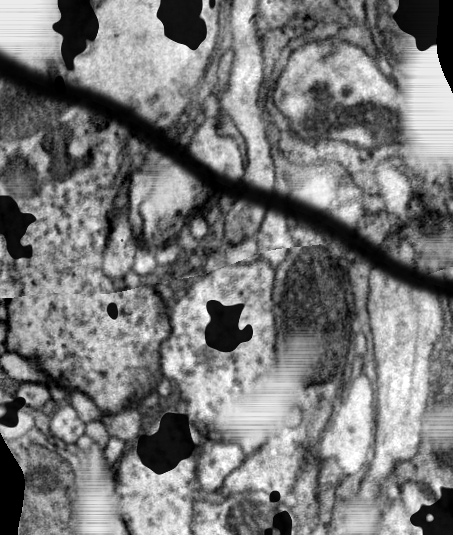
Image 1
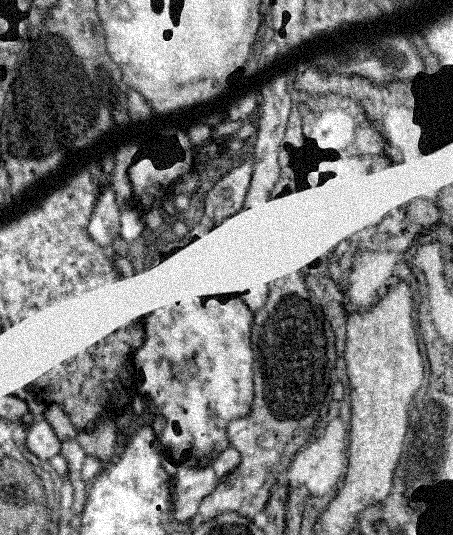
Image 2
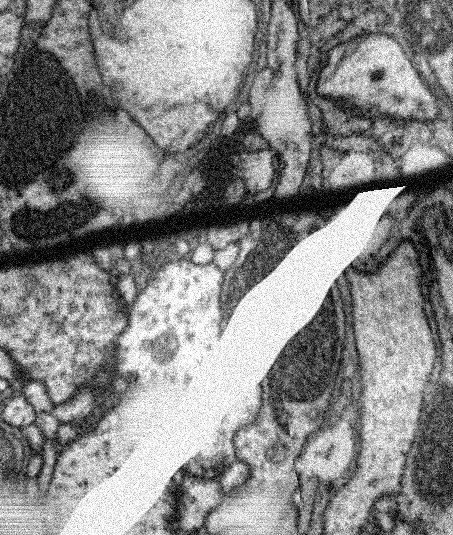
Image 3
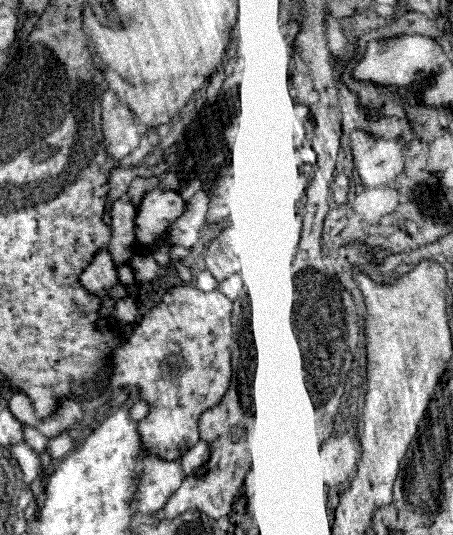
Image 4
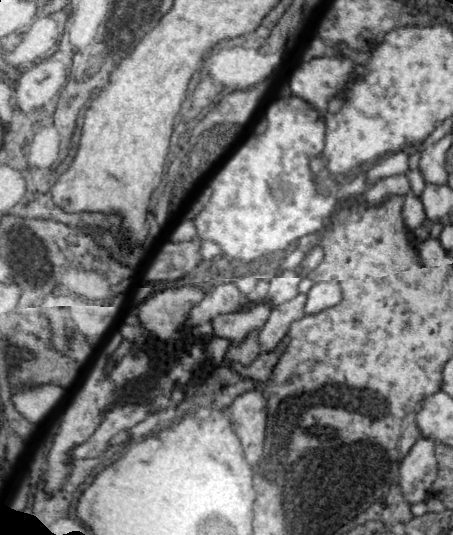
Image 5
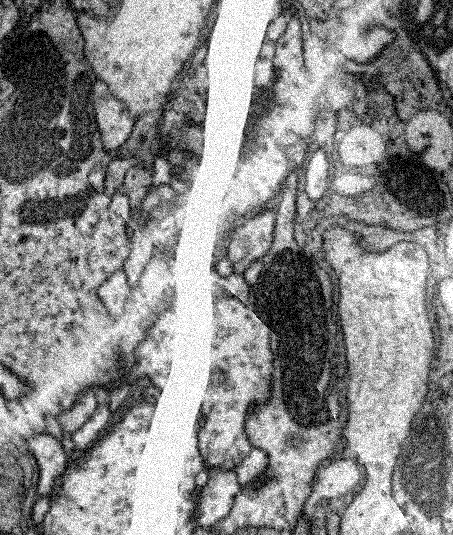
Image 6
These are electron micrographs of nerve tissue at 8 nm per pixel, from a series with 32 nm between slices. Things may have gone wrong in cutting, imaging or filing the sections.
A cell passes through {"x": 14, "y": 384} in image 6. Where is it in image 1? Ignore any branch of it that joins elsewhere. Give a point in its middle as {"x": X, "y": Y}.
{"x": 20, "y": 370}

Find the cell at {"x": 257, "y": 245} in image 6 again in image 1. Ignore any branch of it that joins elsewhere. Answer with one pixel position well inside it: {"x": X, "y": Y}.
{"x": 245, "y": 216}

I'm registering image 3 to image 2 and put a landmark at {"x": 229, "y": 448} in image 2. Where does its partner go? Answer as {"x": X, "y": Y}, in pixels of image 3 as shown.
{"x": 237, "y": 461}

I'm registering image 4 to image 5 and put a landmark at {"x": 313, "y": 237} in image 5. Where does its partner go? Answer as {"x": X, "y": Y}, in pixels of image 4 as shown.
{"x": 118, "y": 340}

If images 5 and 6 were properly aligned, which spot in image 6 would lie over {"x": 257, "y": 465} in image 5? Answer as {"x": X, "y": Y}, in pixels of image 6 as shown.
{"x": 93, "y": 81}

